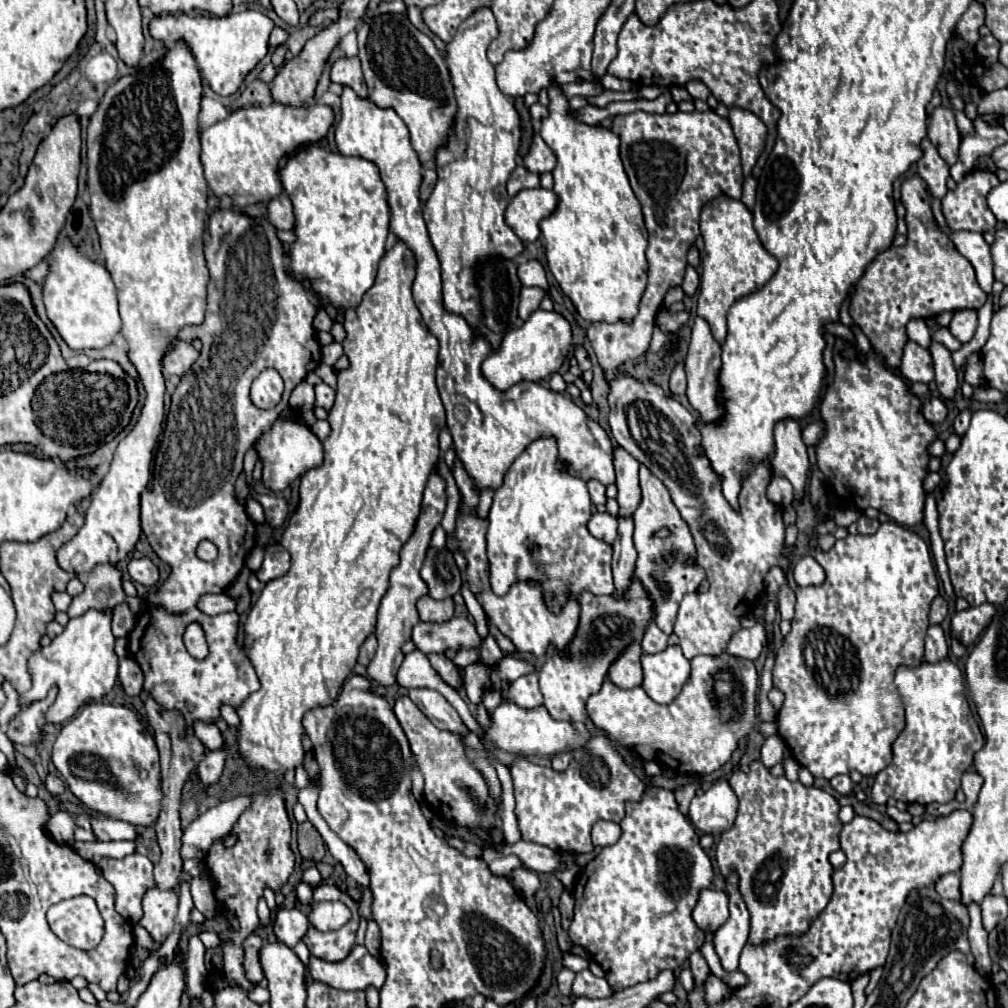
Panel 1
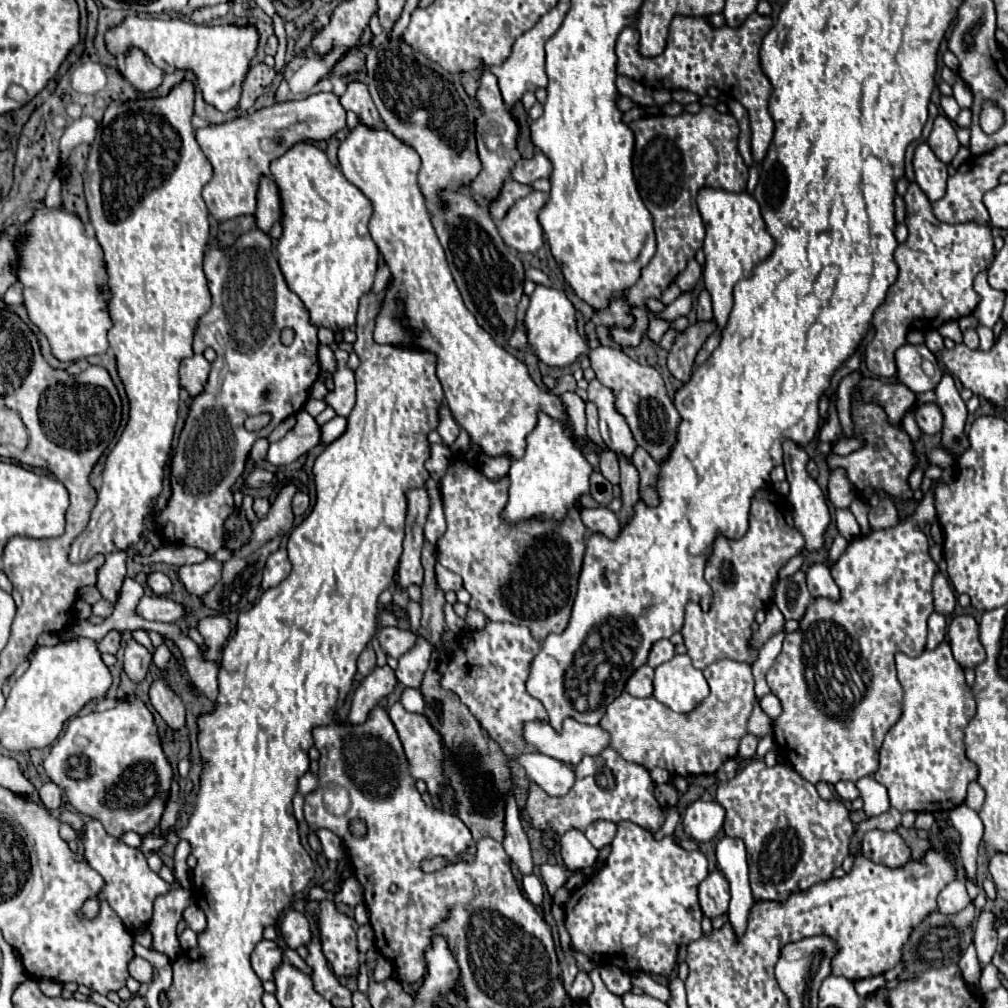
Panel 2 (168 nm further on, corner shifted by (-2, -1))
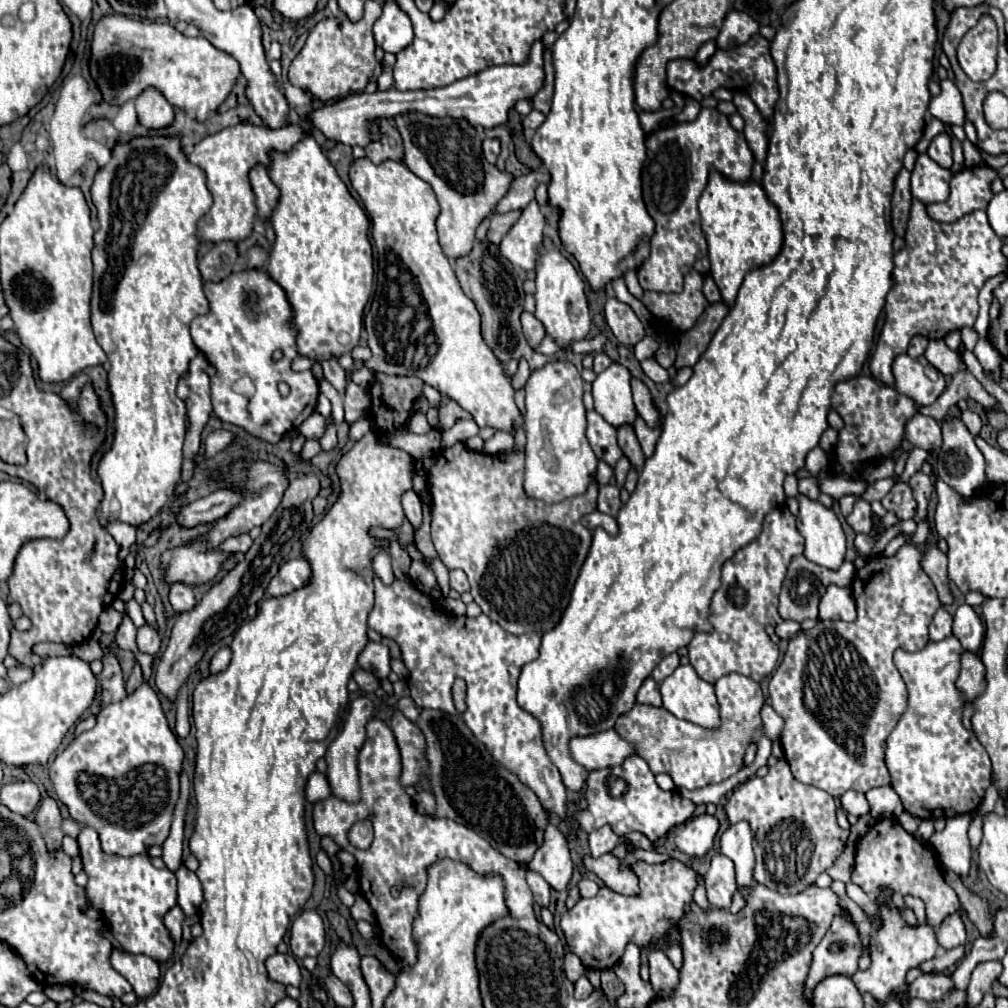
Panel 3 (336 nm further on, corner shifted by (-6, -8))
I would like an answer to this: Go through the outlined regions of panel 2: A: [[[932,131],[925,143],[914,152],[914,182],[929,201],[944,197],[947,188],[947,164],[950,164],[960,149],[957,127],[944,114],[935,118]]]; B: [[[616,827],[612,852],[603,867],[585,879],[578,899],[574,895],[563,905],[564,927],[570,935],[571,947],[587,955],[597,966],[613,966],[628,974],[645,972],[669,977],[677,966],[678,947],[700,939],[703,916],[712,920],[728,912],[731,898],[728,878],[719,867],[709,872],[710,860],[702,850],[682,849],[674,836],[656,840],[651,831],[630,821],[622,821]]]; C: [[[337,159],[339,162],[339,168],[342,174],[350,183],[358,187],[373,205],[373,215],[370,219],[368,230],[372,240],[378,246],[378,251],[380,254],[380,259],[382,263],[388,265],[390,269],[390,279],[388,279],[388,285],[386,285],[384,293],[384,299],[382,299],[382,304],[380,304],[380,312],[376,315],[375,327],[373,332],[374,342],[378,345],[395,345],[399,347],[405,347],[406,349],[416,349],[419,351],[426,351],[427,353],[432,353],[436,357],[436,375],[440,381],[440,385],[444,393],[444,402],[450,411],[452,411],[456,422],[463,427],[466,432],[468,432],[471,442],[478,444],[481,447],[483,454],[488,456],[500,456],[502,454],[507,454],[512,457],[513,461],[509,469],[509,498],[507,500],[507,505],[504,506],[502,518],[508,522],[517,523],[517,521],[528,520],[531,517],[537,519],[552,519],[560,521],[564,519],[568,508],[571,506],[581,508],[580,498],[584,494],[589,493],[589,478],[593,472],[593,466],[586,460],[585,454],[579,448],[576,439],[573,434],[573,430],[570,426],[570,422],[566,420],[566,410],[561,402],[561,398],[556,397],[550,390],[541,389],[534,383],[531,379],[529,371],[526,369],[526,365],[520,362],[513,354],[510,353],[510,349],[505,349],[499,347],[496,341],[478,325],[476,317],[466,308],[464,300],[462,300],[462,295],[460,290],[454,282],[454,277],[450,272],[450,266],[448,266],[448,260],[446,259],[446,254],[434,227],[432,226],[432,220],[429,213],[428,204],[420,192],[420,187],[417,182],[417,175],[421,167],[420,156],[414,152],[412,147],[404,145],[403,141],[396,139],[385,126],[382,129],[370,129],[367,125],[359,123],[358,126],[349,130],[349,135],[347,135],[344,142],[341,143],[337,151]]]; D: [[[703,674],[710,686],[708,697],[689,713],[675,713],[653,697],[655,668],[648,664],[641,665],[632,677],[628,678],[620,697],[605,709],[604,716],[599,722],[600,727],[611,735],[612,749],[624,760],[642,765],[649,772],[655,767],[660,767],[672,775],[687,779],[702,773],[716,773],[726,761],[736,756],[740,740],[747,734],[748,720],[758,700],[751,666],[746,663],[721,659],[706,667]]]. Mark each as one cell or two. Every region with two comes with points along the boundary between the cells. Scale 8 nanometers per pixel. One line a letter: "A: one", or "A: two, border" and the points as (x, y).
A: two, border (926, 141), (929, 148), (946, 164)
B: two, border (708, 871), (698, 884), (696, 890), (699, 907), (703, 915)
C: two, border (565, 420), (540, 410), (536, 414), (536, 424), (525, 437), (523, 453), (513, 460)
D: two, border (624, 690), (634, 696), (652, 696)

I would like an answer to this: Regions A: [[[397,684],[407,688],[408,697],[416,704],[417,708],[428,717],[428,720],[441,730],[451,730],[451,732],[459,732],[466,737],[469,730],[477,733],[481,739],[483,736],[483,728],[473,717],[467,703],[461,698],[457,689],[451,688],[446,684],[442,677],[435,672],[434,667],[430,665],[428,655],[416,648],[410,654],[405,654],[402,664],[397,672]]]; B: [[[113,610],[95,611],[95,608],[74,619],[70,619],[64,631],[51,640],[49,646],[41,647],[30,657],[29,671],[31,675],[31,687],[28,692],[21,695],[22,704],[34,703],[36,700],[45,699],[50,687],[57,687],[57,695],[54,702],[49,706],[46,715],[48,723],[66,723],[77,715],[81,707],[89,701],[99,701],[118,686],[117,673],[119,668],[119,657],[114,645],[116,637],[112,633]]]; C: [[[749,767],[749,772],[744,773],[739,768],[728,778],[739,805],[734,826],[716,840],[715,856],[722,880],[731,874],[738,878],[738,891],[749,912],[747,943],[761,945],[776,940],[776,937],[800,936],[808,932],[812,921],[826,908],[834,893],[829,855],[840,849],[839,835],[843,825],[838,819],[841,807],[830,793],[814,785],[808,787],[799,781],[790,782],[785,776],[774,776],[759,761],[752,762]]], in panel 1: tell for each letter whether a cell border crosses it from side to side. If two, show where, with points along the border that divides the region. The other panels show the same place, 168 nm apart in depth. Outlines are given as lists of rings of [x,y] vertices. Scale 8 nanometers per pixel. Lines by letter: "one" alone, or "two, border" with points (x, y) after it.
A: two, border (407, 688), (422, 686), (436, 690), (455, 710), (468, 731)
B: one
C: one

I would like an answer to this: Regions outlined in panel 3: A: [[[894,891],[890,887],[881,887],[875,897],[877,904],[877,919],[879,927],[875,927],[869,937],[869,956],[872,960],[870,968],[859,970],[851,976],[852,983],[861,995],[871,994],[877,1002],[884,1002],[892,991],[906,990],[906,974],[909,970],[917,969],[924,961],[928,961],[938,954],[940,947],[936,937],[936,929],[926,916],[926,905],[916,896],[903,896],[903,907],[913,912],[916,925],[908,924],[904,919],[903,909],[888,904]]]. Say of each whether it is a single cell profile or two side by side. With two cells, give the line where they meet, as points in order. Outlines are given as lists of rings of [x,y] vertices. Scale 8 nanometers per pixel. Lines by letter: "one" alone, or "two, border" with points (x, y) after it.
A: one

